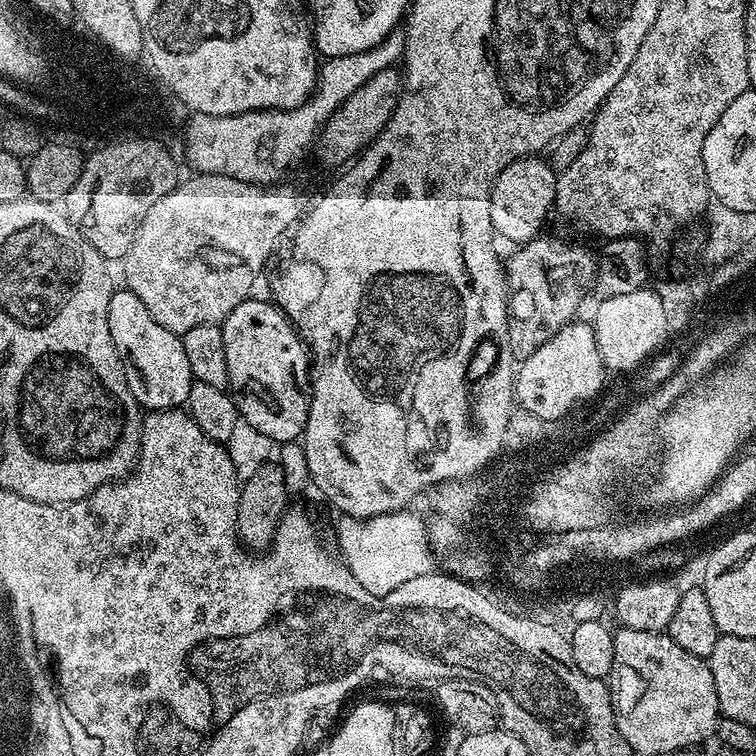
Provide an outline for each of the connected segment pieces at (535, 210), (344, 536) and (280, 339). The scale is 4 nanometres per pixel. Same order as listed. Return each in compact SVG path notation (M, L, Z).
M533 154L523 156L521 160L510 162L492 187L490 198L490 222L492 231L501 241L509 240L512 246L527 244L545 231L544 223L548 220L548 212L553 211L556 202L557 169L547 159Z
M353 516L341 519L336 536L340 539L340 552L345 564L362 582L365 592L371 597L383 597L390 590L398 590L402 582L418 578L433 571L428 565L427 549L421 524L413 516L371 516L368 520L355 520Z
M249 298L234 306L230 314L220 324L222 346L226 346L226 370L228 388L239 412L239 419L249 423L254 430L266 434L267 438L279 442L299 441L304 435L308 421L308 411L312 401L312 381L310 375L310 352L291 320L275 303Z

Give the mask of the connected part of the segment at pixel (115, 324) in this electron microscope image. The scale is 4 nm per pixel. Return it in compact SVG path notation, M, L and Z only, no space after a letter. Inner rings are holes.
M127 290L113 291L110 298L110 338L126 374L128 389L144 410L163 410L187 405L193 383L186 346L177 333L150 318L150 310L142 306L138 296Z

